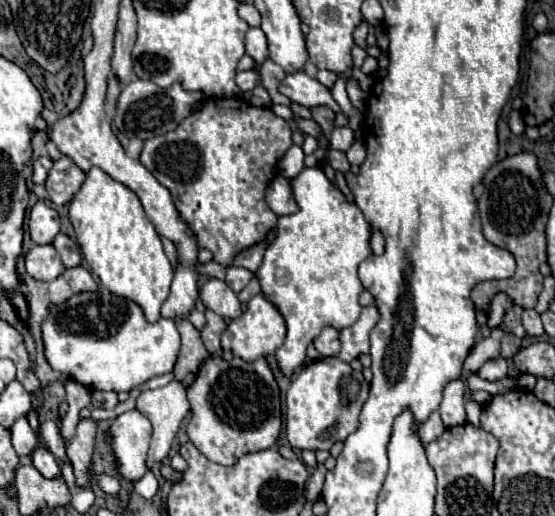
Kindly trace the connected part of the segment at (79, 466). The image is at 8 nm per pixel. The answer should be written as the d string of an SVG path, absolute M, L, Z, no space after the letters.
M87 418L77 424L75 436L65 442L65 452L75 470L79 486L89 484L89 464L95 444L95 432L97 432L97 424L91 418Z

